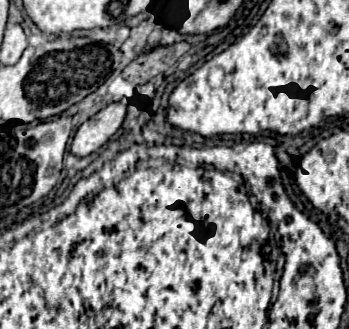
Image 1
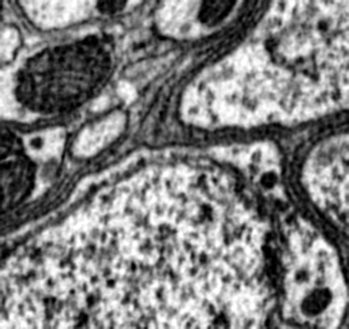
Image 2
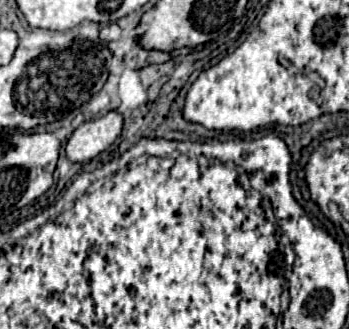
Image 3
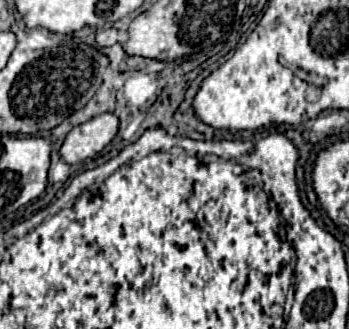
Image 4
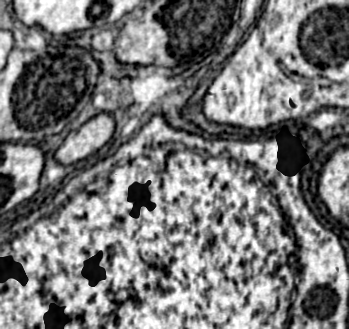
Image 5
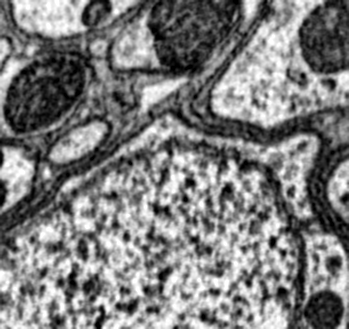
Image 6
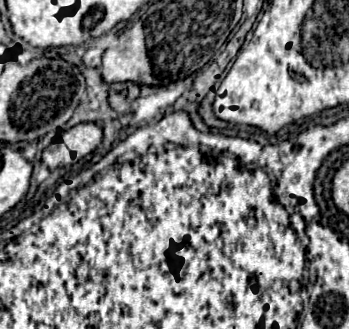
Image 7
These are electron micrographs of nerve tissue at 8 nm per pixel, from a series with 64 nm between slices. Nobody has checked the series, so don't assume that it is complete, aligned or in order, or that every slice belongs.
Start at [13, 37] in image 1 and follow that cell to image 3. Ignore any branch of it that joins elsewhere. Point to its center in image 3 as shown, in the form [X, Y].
[7, 40]

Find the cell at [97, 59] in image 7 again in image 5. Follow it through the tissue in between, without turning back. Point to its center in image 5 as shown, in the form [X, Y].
[106, 41]

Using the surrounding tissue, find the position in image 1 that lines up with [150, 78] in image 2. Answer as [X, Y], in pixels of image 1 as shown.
[148, 78]

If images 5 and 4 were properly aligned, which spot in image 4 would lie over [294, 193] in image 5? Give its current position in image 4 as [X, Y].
[296, 195]

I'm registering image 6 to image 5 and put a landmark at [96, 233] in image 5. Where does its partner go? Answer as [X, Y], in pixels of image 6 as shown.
[94, 235]

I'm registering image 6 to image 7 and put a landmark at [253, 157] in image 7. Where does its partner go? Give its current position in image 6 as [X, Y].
[255, 155]

